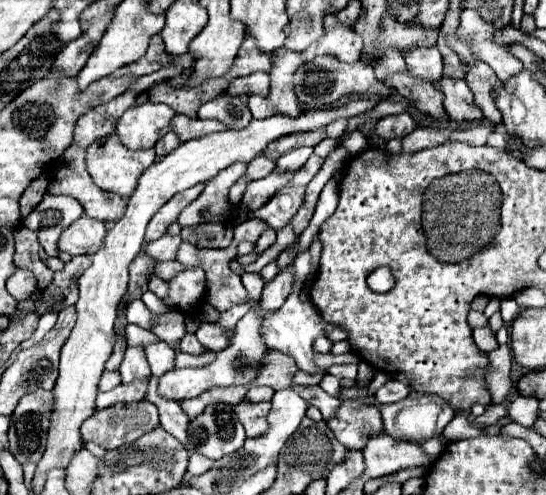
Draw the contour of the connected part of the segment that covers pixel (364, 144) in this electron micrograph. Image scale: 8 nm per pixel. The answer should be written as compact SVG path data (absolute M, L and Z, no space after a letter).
M355 130L355 132L351 132L347 138L343 138L343 144L341 144L351 156L355 156L355 154L361 154L363 150L367 150L369 148L369 142L367 142L367 138L363 136L363 134L359 134L359 130Z

